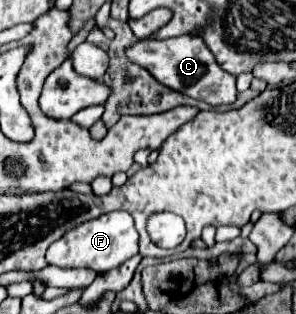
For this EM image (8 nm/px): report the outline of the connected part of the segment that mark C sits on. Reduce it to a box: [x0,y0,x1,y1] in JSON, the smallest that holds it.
[127,36,237,106]

